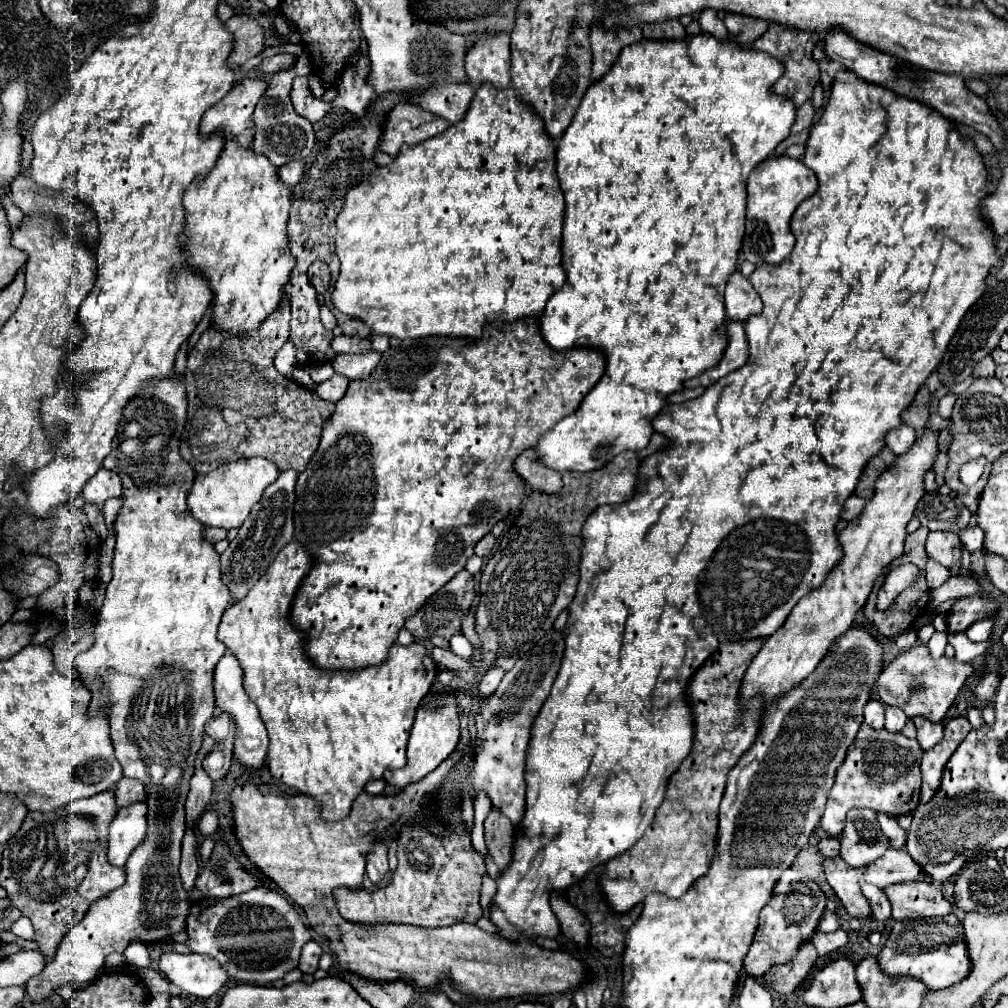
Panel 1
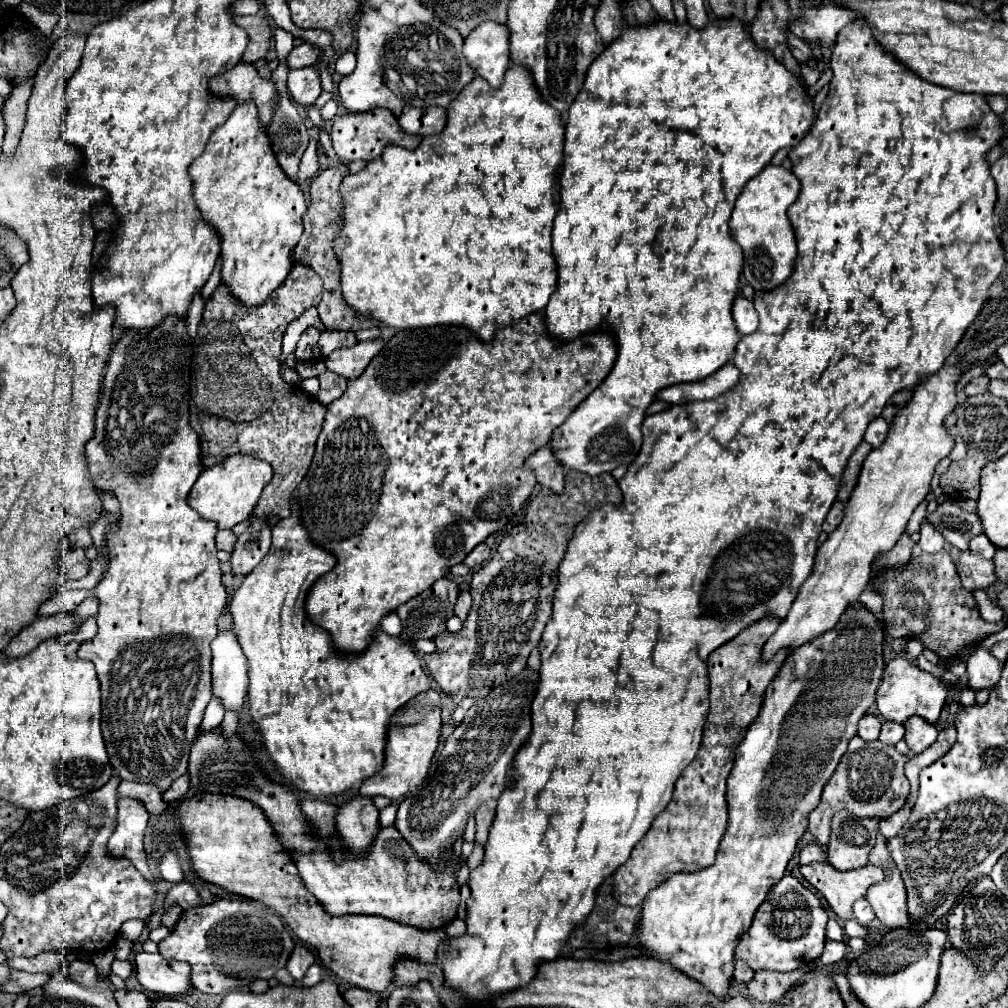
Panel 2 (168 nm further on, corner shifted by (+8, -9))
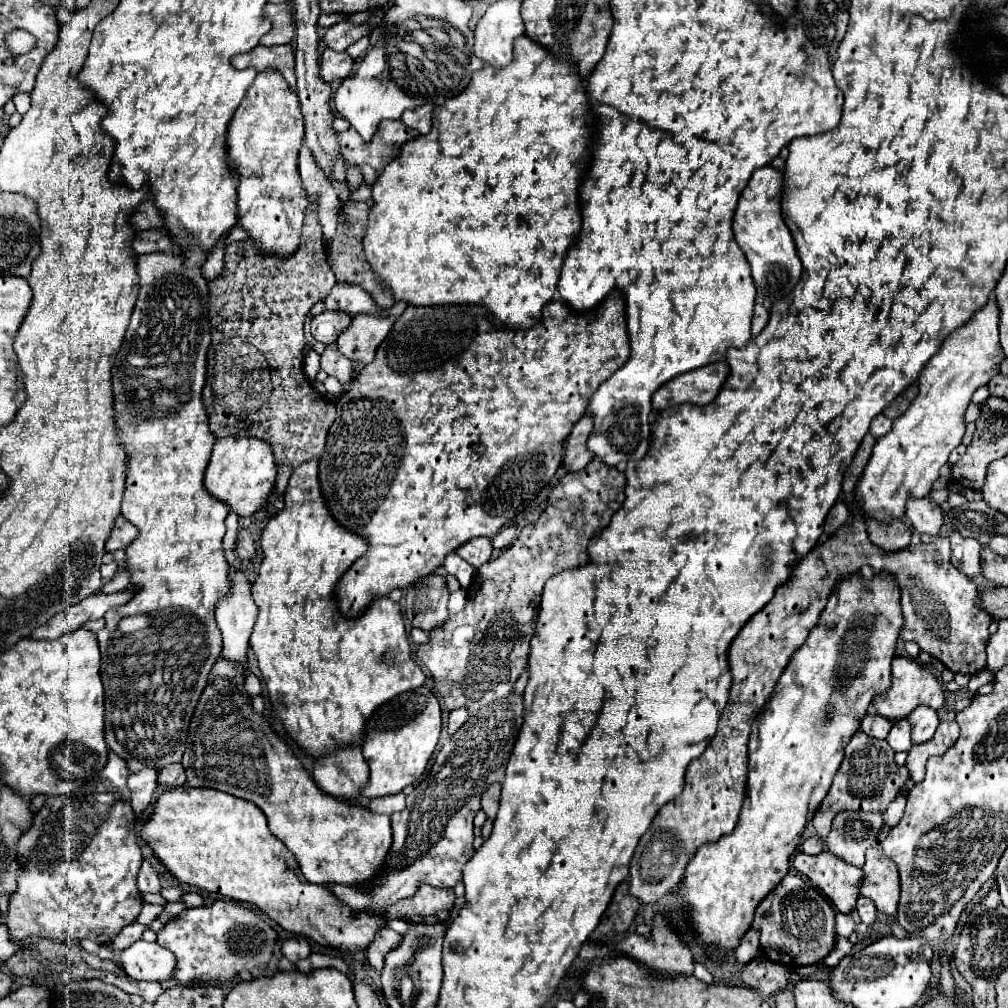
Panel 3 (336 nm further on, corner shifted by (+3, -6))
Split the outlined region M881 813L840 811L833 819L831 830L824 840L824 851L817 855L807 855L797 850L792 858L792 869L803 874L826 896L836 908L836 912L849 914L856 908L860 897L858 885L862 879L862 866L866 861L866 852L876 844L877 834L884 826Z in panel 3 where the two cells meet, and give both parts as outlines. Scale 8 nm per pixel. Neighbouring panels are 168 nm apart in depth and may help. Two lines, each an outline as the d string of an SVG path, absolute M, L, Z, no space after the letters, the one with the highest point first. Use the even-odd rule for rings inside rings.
M840 811L833 819L824 848L833 855L862 868L866 852L876 844L877 834L884 826L881 813Z
M826 849L817 855L807 855L807 853L797 850L791 864L791 868L795 873L806 875L817 886L832 906L836 908L836 912L849 914L855 910L856 903L860 897L858 885L860 885L862 879L862 868L854 867Z

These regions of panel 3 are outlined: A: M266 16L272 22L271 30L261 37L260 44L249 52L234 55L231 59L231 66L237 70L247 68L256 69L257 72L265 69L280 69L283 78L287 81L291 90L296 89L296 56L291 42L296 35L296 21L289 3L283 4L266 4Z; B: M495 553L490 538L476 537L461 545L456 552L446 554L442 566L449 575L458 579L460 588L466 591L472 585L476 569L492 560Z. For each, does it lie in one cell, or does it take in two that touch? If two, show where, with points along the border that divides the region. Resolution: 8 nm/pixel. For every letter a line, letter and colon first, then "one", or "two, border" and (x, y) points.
A: two, border (259, 44), (275, 44), (290, 44)
B: two, border (456, 552), (465, 559), (475, 569)

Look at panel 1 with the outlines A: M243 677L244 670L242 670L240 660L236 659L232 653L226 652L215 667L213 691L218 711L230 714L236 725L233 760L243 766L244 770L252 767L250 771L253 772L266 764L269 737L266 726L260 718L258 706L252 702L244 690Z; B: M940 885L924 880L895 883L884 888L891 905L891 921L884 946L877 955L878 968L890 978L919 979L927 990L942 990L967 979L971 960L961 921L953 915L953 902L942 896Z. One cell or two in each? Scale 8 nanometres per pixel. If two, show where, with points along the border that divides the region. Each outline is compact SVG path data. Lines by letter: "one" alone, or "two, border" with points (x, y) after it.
A: one
B: two, border (950, 912), (945, 915), (892, 921)

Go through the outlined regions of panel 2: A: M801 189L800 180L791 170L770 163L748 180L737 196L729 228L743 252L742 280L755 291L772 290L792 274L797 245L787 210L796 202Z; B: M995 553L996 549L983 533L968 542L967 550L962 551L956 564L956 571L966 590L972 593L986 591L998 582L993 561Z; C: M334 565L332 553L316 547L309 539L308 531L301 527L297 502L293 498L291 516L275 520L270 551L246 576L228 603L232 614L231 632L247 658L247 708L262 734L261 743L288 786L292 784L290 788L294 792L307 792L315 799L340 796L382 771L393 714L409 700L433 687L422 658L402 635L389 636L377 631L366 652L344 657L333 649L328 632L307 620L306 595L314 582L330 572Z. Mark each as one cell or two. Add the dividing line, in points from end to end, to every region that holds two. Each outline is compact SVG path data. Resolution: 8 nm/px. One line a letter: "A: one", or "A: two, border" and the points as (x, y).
A: one
B: two, border (967, 550), (980, 554), (992, 559)
C: one

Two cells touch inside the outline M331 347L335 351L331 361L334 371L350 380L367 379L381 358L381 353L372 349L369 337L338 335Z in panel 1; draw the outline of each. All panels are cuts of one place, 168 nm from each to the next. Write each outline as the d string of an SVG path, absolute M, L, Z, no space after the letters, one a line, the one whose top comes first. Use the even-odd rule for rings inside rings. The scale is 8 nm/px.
M346 334L333 337L331 347L335 354L363 354L372 349L369 337L359 338Z
M374 349L363 354L335 354L332 359L334 371L344 378L367 379L376 368L381 358L381 353Z

